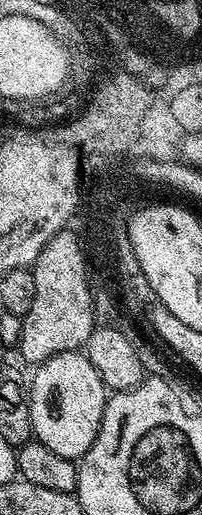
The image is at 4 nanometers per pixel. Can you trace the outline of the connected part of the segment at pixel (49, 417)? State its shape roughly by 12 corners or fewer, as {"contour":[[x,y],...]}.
{"contour":[[82,351],[34,369],[31,431],[78,461],[109,389]]}

